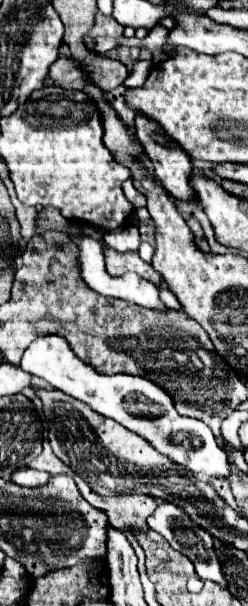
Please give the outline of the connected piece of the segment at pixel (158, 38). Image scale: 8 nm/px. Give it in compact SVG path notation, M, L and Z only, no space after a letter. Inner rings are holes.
M155 26L153 30L149 30L149 34L147 34L139 44L141 44L143 48L149 48L149 50L153 52L153 60L155 60L155 62L157 62L157 60L165 60L167 56L163 54L163 44L165 44L167 36L169 36L169 30Z

